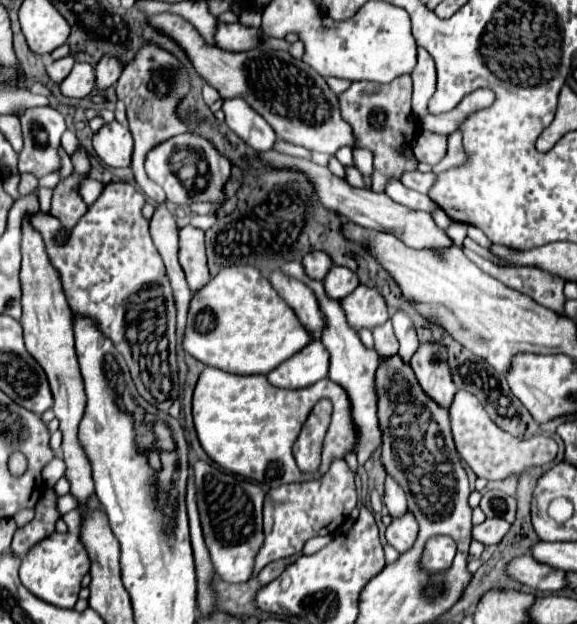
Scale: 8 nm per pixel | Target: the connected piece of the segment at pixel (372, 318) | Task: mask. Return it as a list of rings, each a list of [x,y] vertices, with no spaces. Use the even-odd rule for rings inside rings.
[[[359,285],[351,295],[341,299],[341,307],[353,329],[373,329],[389,319],[383,295],[367,285]]]

